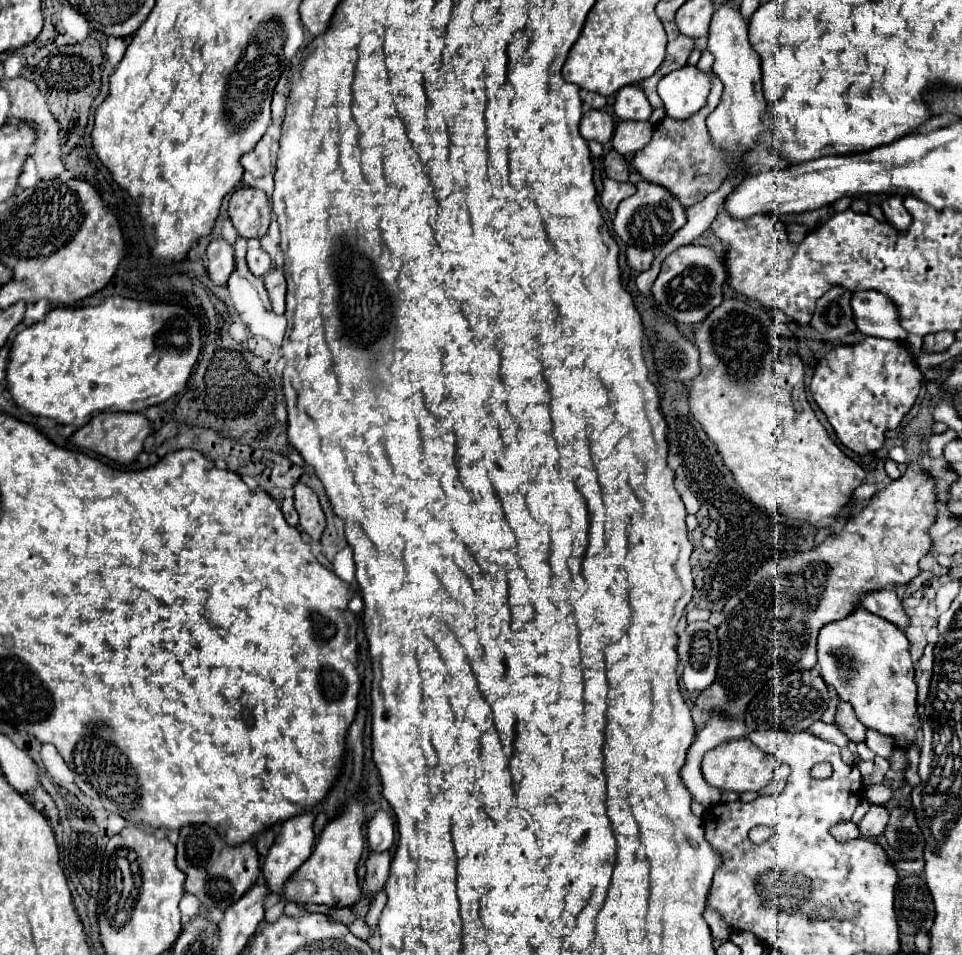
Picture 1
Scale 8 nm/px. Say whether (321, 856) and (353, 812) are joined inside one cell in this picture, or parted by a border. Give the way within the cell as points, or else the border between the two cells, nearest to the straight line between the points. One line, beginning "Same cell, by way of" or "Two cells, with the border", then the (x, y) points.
Same cell, by way of (334, 845)

